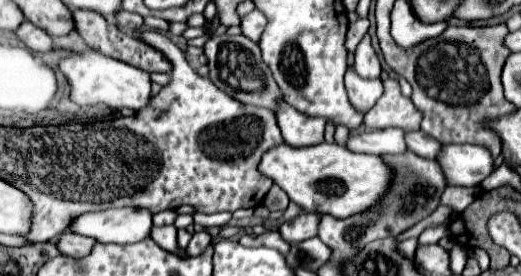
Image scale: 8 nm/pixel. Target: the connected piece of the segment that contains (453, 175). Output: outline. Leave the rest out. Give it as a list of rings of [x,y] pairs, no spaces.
[[[445,144],[435,162],[445,170],[447,186],[477,186],[493,172],[493,158],[483,146]]]

